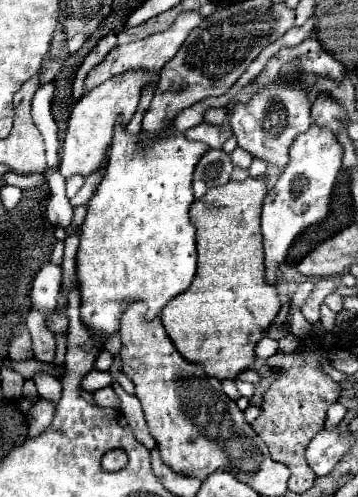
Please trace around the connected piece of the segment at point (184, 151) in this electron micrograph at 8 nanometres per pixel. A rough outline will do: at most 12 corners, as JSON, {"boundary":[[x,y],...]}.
{"boundary":[[122,121],[76,255],[106,339],[196,273],[192,175],[210,147]]}

